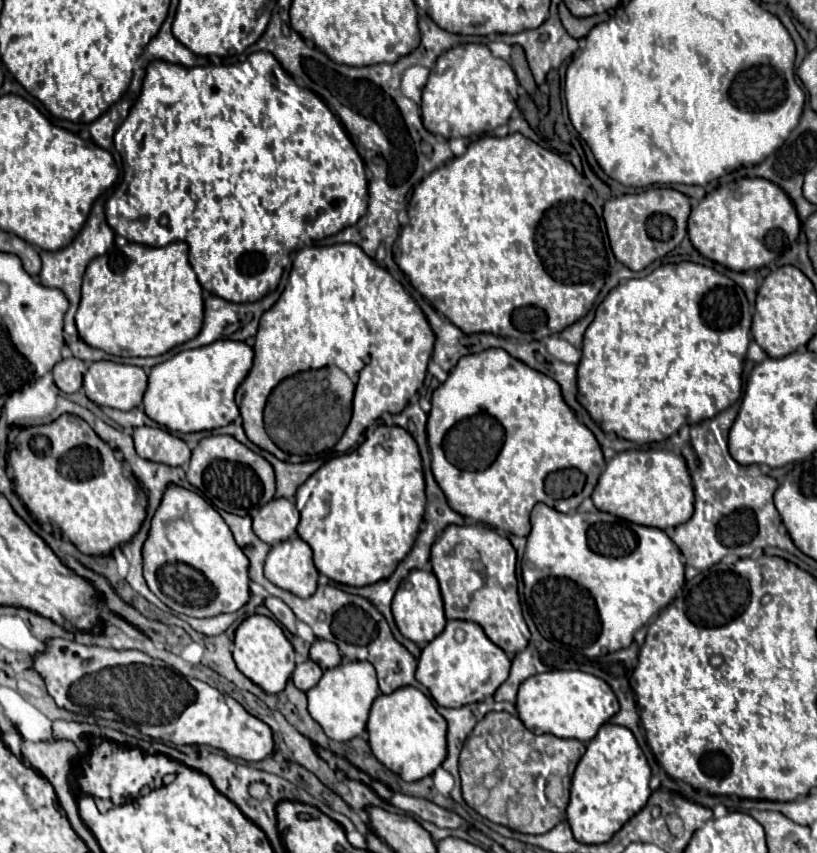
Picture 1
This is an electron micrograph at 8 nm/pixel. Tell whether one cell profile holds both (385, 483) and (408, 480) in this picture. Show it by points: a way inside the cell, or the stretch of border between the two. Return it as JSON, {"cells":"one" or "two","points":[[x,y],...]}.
{"cells":"one","points":[[397,481]]}

